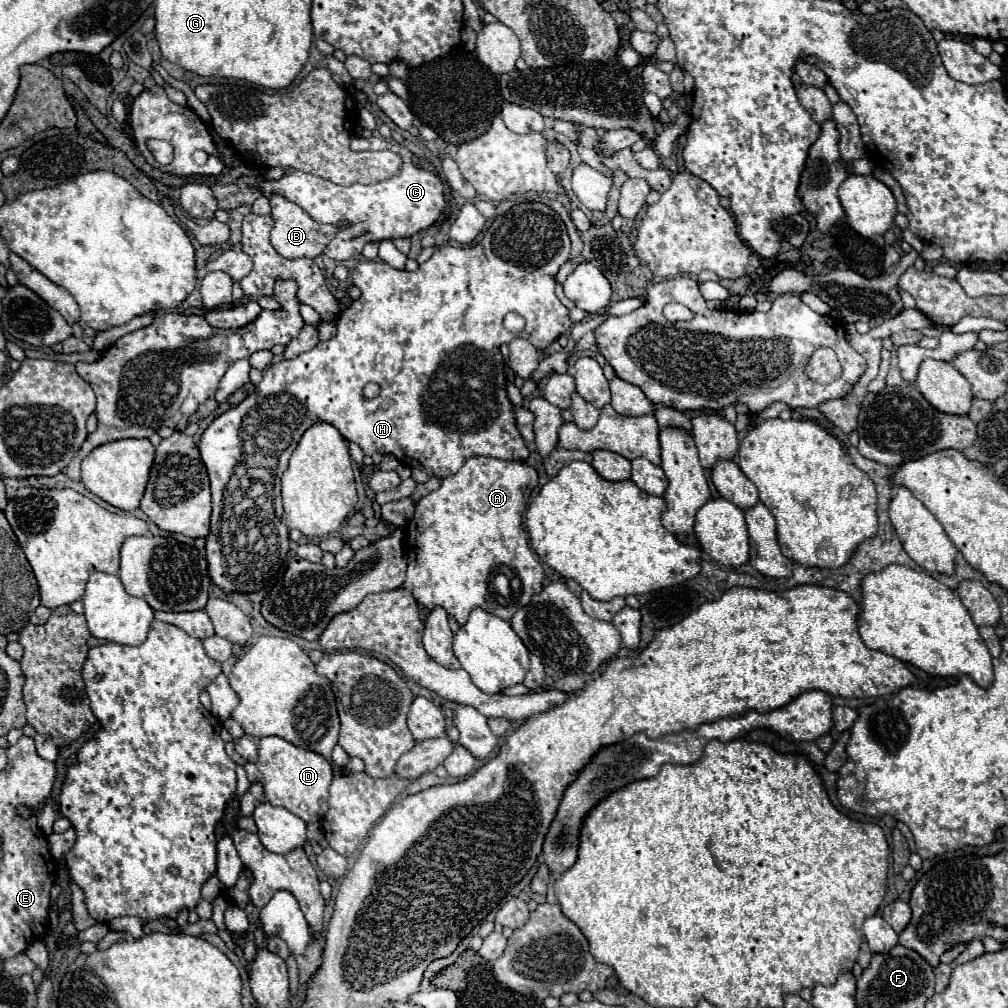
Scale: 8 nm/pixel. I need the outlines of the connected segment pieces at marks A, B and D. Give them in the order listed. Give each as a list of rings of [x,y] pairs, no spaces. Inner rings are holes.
[[[471,457],[471,459],[467,459],[465,465],[463,465],[455,475],[443,479],[443,483],[441,483],[441,487],[439,487],[437,491],[431,491],[429,495],[425,495],[423,499],[417,501],[414,517],[410,525],[408,525],[406,542],[410,550],[405,550],[405,552],[406,554],[409,552],[412,559],[409,559],[409,564],[407,564],[403,587],[405,587],[407,591],[411,591],[411,593],[415,595],[415,599],[417,599],[419,603],[423,603],[427,609],[443,607],[443,609],[445,609],[449,615],[453,615],[461,625],[467,621],[471,609],[475,609],[475,607],[481,607],[481,609],[485,609],[485,611],[489,611],[489,613],[493,613],[493,615],[497,615],[497,617],[509,621],[509,619],[513,617],[513,613],[515,613],[519,607],[527,605],[529,599],[531,599],[535,593],[539,593],[539,591],[543,589],[543,567],[541,567],[539,559],[535,557],[535,553],[531,551],[531,547],[529,547],[529,537],[527,537],[527,531],[525,531],[525,527],[523,527],[523,513],[525,513],[525,509],[527,509],[531,491],[533,491],[535,487],[537,487],[537,471],[535,471],[535,467],[531,467],[531,465],[527,465],[527,463],[523,463],[523,461],[501,461],[501,459],[493,459],[493,457]],[[495,565],[509,565],[511,569],[515,569],[517,577],[521,579],[521,595],[519,595],[519,601],[513,601],[513,603],[509,603],[509,605],[501,605],[497,599],[489,599],[489,597],[491,597],[491,595],[489,595],[489,575],[491,575],[491,569],[493,569]]]
[[[273,195],[269,201],[271,201],[271,217],[275,221],[271,229],[271,245],[275,247],[277,253],[281,253],[287,259],[299,259],[299,257],[313,259],[321,255],[329,245],[329,241],[337,235],[337,229],[341,229],[341,225],[323,225],[313,221],[299,205],[291,203],[283,195]]]
[[[263,737],[259,743],[257,767],[263,773],[265,799],[271,805],[285,807],[287,811],[291,811],[305,823],[319,821],[325,815],[329,785],[333,779],[331,763],[325,757],[321,757],[319,753],[313,753],[309,749],[295,747],[281,737]]]

